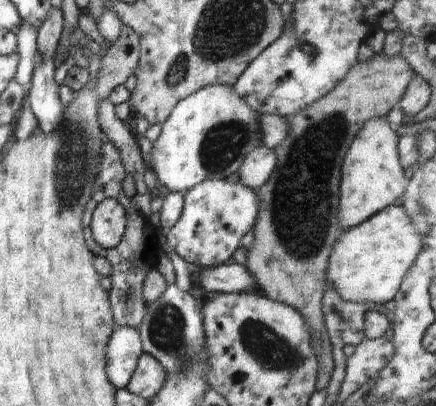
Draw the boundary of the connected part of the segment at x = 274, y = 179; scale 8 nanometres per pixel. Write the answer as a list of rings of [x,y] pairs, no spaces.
[[[382,52],[375,53],[372,58],[357,63],[330,93],[286,117],[289,130],[286,139],[273,149],[276,154],[275,166],[266,182],[255,190],[258,196],[258,215],[252,228],[254,241],[250,249],[247,249],[247,261],[244,265],[266,297],[292,306],[308,324],[318,360],[316,390],[327,388],[334,368],[332,346],[321,305],[327,287],[329,258],[335,241],[342,233],[338,219],[342,162],[364,122],[373,117],[385,117],[403,96],[414,74],[414,70],[400,54],[386,57]]]

